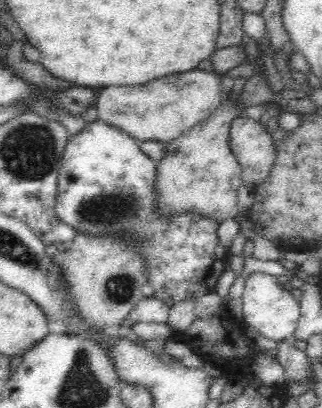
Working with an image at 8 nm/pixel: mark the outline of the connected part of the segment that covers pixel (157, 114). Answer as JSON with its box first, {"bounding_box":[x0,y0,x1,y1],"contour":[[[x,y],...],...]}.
{"bounding_box":[95,67,225,143],"contour":[[[200,67],[154,79],[144,85],[132,87],[104,86],[95,96],[98,119],[125,131],[137,141],[161,141],[166,143],[178,138],[186,130],[210,117],[221,104],[225,94],[220,88],[221,76]]]}

